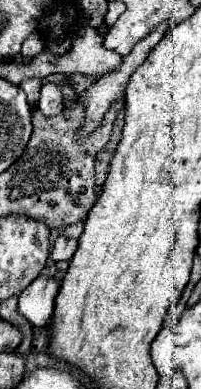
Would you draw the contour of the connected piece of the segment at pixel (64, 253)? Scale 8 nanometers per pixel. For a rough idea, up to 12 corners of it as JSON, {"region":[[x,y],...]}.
{"region":[[60,235],[50,257],[70,261],[76,251],[76,241]]}

